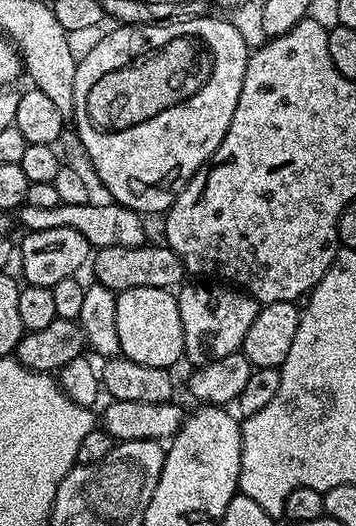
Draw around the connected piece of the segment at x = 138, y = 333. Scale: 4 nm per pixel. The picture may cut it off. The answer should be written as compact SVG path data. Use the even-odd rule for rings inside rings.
M128 288L117 291L116 332L120 336L121 357L170 370L183 361L184 324L180 324L178 299L164 288Z

